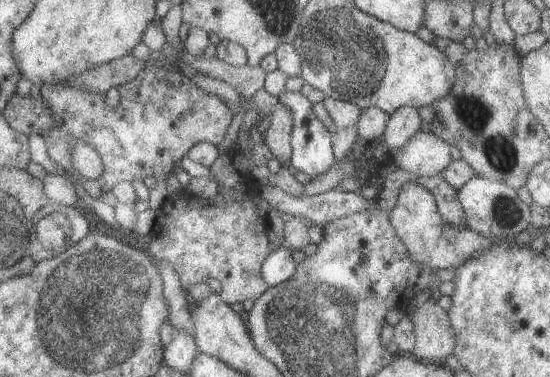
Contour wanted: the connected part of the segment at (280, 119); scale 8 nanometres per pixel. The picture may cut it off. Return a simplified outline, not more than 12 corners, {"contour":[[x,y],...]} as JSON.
{"contour":[[280,103],[266,134],[277,168],[291,161],[292,109]]}

